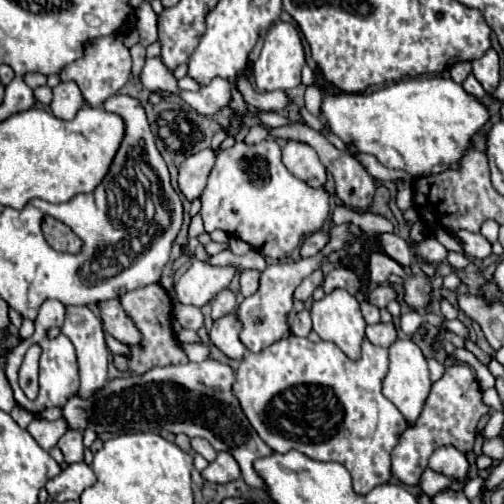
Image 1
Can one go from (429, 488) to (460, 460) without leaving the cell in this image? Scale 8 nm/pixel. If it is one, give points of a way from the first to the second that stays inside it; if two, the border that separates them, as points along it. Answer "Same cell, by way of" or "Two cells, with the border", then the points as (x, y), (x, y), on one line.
Two cells, with the border (428, 467), (430, 467), (432, 470), (435, 470), (436, 472), (439, 472), (440, 474), (448, 476), (448, 478), (451, 478), (451, 480)

